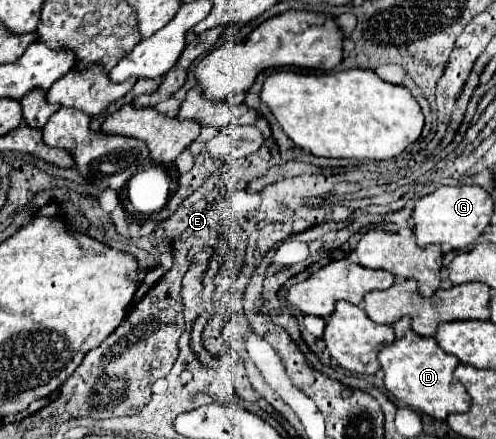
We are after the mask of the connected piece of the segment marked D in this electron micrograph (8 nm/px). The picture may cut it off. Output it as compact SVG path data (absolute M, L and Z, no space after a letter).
M404 317L393 324L396 341L392 345L386 345L382 347L382 351L378 353L378 361L384 369L384 383L386 383L386 389L390 391L390 395L396 397L396 401L400 405L408 405L416 411L422 411L438 421L446 421L448 415L452 413L462 413L462 411L468 411L470 409L470 395L468 391L464 389L464 385L454 377L454 369L458 367L458 357L454 355L448 355L444 353L438 345L436 345L436 339L434 337L422 337L418 333L414 333L411 327L411 319Z

